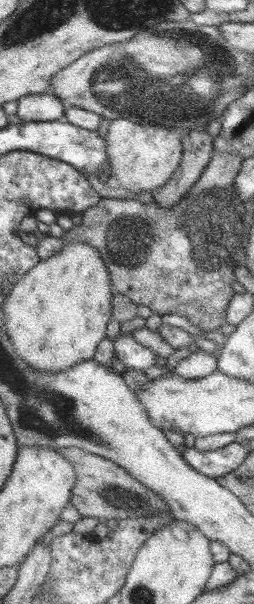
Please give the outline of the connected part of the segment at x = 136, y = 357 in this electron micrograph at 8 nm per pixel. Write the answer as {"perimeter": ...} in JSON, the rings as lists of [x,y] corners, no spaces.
{"perimeter":[[[119,333],[111,341],[114,358],[119,360],[126,369],[129,368],[129,370],[137,370],[137,372],[143,373],[146,368],[155,364],[156,354],[141,346],[139,342],[135,342],[130,333]]]}

